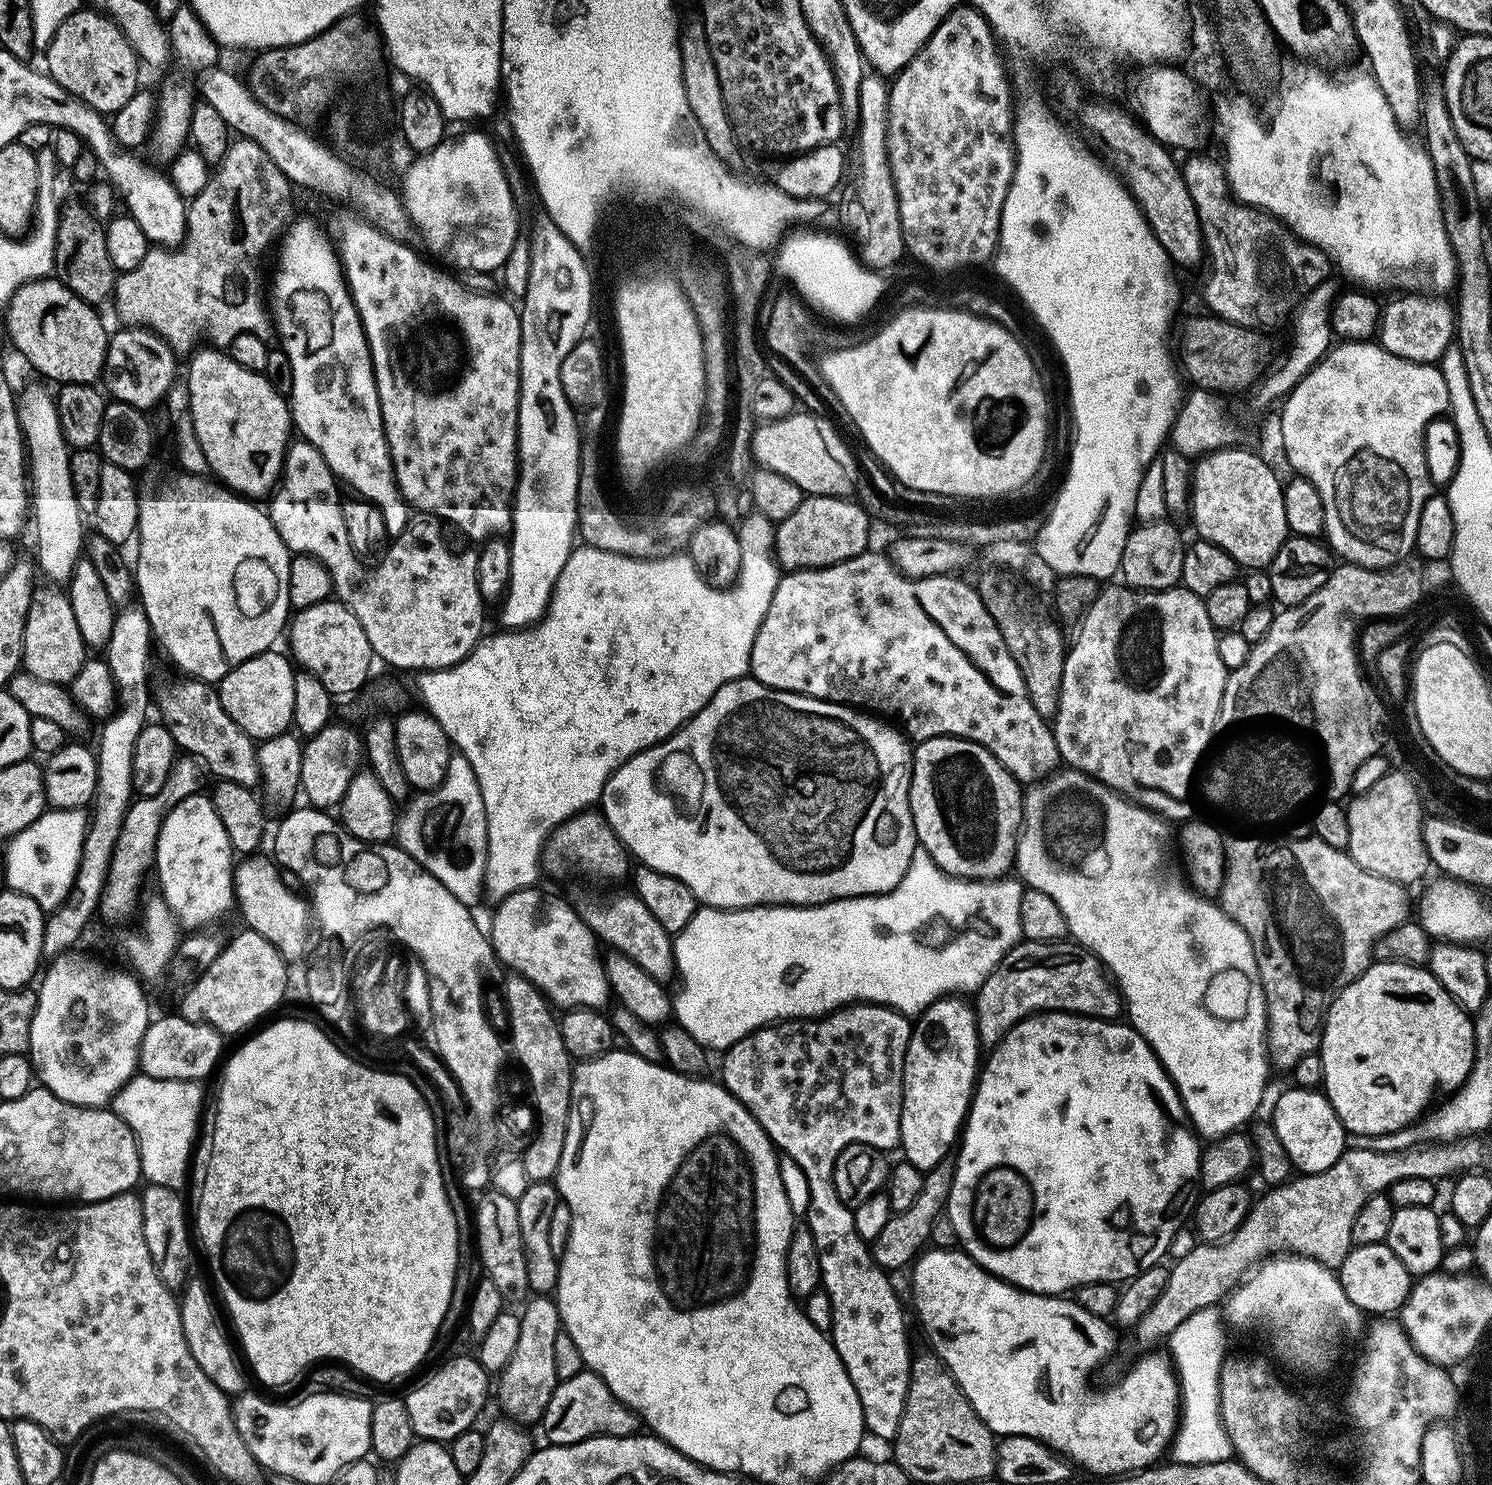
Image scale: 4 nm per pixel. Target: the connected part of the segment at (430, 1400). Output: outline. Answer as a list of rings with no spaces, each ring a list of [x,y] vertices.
[[[456,1356],[446,1361],[437,1372],[430,1373],[417,1388],[410,1389],[403,1402],[417,1437],[420,1440],[450,1442],[473,1427],[488,1400],[488,1378],[489,1373],[476,1358]]]

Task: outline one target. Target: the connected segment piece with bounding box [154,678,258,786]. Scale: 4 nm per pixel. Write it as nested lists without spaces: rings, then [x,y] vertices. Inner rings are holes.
[[[179,678],[172,680],[169,684],[164,684],[154,692],[155,707],[160,707],[163,723],[168,732],[174,738],[177,749],[183,750],[187,755],[202,762],[203,767],[216,775],[220,780],[229,780],[239,784],[255,785],[258,780],[258,768],[256,763],[256,748],[251,736],[246,735],[240,727],[222,710],[220,693],[211,683],[194,680],[191,678]]]

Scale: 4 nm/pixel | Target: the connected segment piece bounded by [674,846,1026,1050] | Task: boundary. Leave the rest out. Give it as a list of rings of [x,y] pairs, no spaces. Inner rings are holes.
[[[917,846],[910,858],[910,866],[896,888],[883,892],[880,896],[850,896],[846,900],[831,900],[829,904],[815,906],[761,906],[759,908],[710,908],[697,907],[688,925],[675,933],[675,971],[684,985],[680,993],[674,996],[674,1020],[685,1028],[705,1049],[720,1048],[727,1050],[739,1042],[743,1036],[751,1036],[758,1028],[775,1024],[781,1020],[799,1020],[801,1018],[819,1018],[835,1012],[837,1008],[851,1006],[857,1002],[866,1004],[883,1004],[895,1008],[906,1017],[916,1018],[927,1010],[931,1004],[953,994],[975,993],[986,982],[986,978],[1000,965],[1000,959],[1021,943],[1020,903],[1025,885],[1019,879],[1013,880],[965,880],[947,875],[930,858],[924,848]]]

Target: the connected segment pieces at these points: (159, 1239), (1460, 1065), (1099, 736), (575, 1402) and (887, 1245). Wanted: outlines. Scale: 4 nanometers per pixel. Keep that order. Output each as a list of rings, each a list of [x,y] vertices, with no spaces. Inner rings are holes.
[[[148,1184],[145,1189],[145,1192],[139,1193],[139,1197],[146,1250],[150,1250],[152,1265],[166,1287],[173,1290],[183,1289],[190,1279],[188,1271],[192,1268],[193,1237],[190,1235],[189,1213],[188,1216],[184,1213],[184,1200],[177,1189],[157,1184]]]
[[[1396,960],[1373,962],[1354,982],[1350,982],[1336,997],[1328,1008],[1328,1015],[1324,1017],[1324,1036],[1320,1040],[1318,1055],[1324,1071],[1322,1091],[1334,1106],[1345,1129],[1354,1135],[1384,1136],[1405,1128],[1413,1123],[1431,1105],[1435,1092],[1453,1093],[1467,1078],[1475,1063],[1475,1030],[1473,1017],[1465,1012],[1452,995],[1438,983],[1435,976],[1427,967],[1414,964],[1400,964]]]
[[[1127,586],[1120,588],[1101,587],[1094,606],[1084,615],[1078,625],[1080,633],[1076,641],[1071,641],[1064,658],[1064,673],[1062,674],[1062,690],[1058,710],[1051,725],[1052,734],[1056,738],[1056,745],[1060,751],[1060,759],[1069,769],[1079,770],[1088,776],[1100,780],[1108,788],[1125,796],[1133,804],[1140,804],[1150,812],[1165,821],[1180,820],[1188,822],[1193,819],[1192,804],[1188,801],[1188,791],[1192,788],[1192,775],[1200,764],[1200,755],[1213,743],[1214,722],[1218,718],[1218,710],[1222,702],[1224,687],[1228,681],[1229,669],[1225,668],[1222,658],[1218,658],[1216,645],[1217,629],[1213,628],[1210,618],[1206,614],[1206,606],[1201,597],[1189,592],[1183,586],[1166,588],[1158,592],[1137,590]]]
[[[587,1370],[574,1374],[574,1378],[561,1380],[544,1411],[542,1427],[549,1445],[577,1444],[591,1436],[634,1436],[642,1421],[602,1382],[602,1378]]]
[[[948,1153],[942,1162],[928,1173],[925,1173],[922,1191],[918,1194],[918,1200],[910,1206],[909,1210],[895,1213],[887,1220],[878,1238],[871,1243],[872,1256],[881,1268],[894,1272],[894,1269],[905,1265],[907,1267],[925,1247],[932,1232],[935,1220],[943,1213],[949,1198],[950,1186],[953,1184],[953,1175],[956,1173],[956,1156]]]

